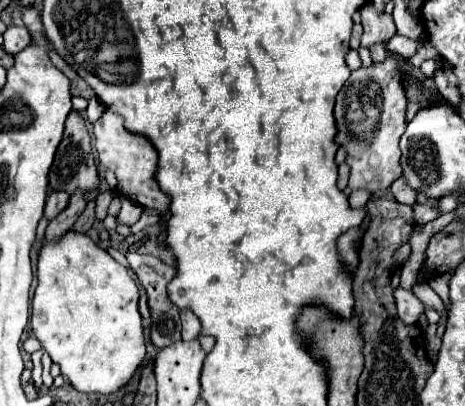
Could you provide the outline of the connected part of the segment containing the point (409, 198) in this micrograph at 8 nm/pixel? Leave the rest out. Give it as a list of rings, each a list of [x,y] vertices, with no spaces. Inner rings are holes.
[[[399,178],[391,184],[391,194],[395,196],[397,202],[403,202],[403,204],[409,204],[413,206],[417,202],[417,192],[407,184],[405,178]]]

